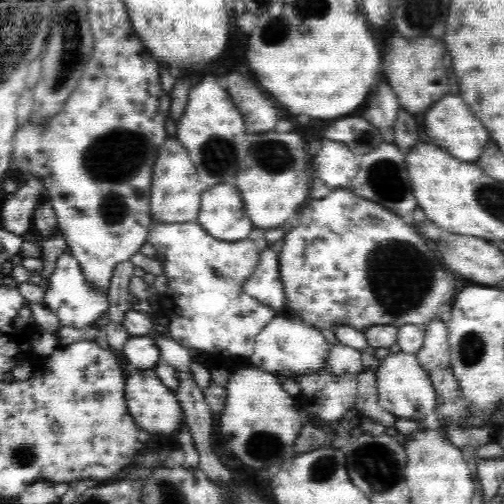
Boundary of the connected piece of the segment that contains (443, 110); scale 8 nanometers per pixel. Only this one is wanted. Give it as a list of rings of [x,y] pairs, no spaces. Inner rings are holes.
[[[444,96],[440,102],[434,103],[430,107],[430,112],[424,114],[424,130],[426,136],[422,136],[424,140],[434,142],[434,145],[442,147],[452,156],[466,162],[474,162],[480,158],[482,150],[486,148],[490,136],[488,130],[482,126],[482,122],[470,112],[470,108],[464,104],[462,96]]]

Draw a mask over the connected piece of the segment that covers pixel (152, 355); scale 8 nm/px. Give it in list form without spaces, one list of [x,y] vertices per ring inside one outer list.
[[[132,336],[124,344],[122,356],[132,370],[153,369],[159,364],[160,351],[154,339]]]

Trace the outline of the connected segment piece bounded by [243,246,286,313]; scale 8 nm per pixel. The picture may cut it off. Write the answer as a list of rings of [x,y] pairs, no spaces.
[[[261,246],[258,266],[244,283],[243,291],[280,313],[286,306],[286,295],[280,276],[278,252],[274,247]]]

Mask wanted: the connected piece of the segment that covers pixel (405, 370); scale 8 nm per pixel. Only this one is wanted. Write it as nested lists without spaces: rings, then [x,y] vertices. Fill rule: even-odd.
[[[389,353],[380,361],[376,373],[376,388],[380,406],[395,417],[422,421],[437,406],[437,396],[430,377],[422,369],[415,353]]]

